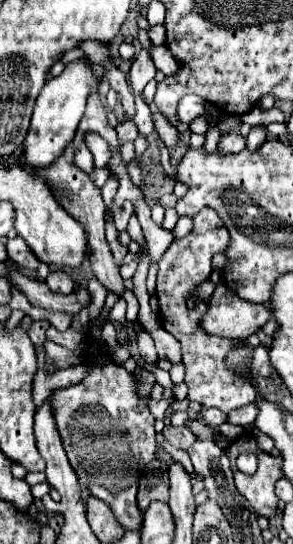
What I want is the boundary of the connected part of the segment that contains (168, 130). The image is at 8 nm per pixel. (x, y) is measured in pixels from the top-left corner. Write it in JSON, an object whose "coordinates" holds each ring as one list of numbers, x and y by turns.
{"coordinates":[[155,113,153,115,153,121,155,121,155,129,159,133,159,137,163,139,165,147,171,151,177,147,177,141,179,141,179,131,161,115,161,113]]}

